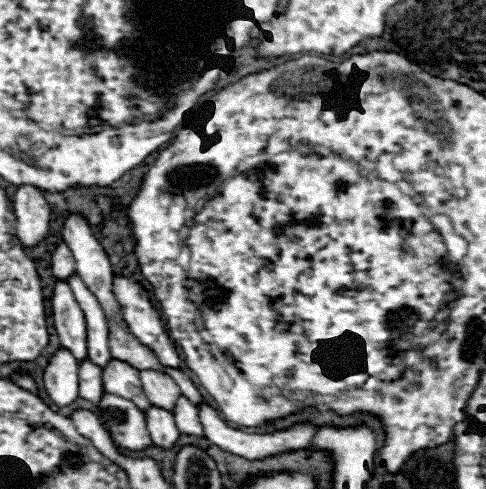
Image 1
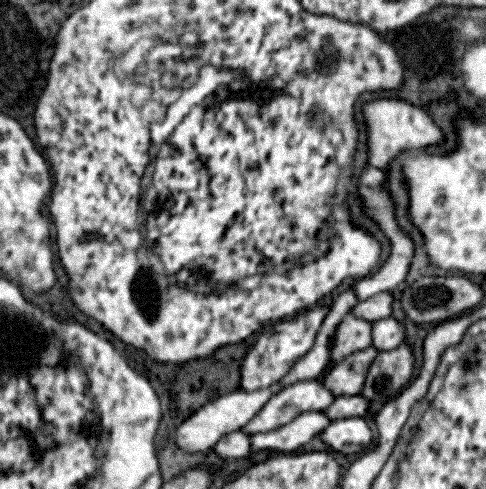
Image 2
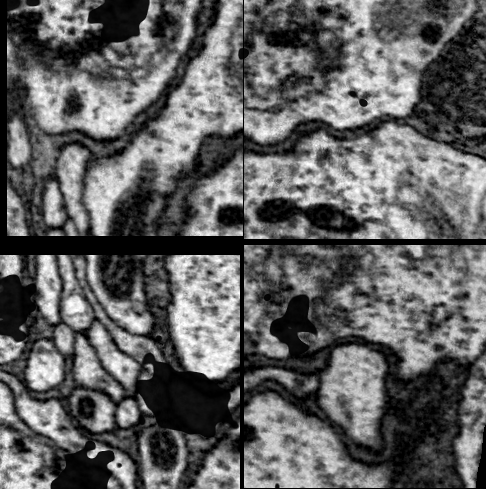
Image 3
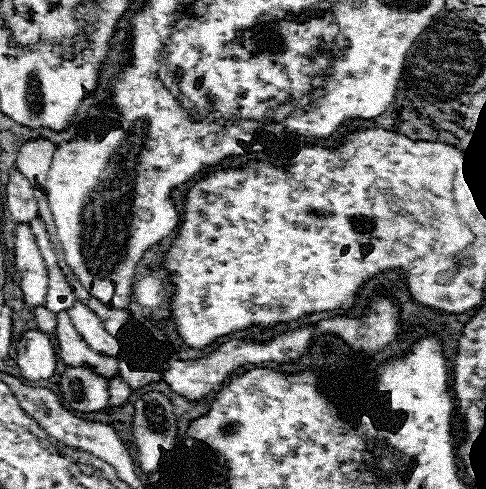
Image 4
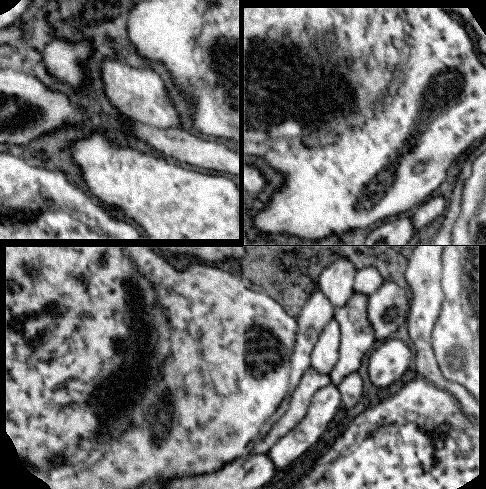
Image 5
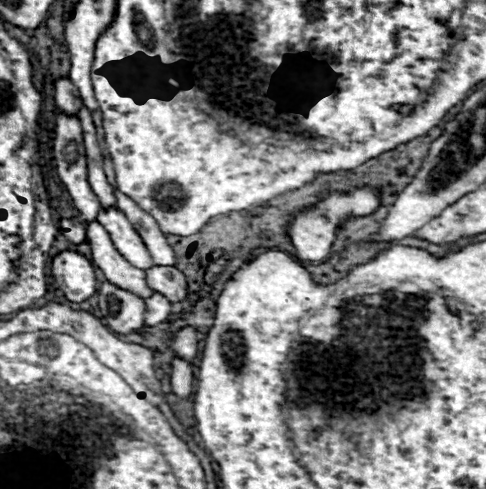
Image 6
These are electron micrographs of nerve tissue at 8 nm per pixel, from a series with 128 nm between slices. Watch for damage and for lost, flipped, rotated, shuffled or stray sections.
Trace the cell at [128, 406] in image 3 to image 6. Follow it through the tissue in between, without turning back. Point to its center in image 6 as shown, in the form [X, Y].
[158, 310]

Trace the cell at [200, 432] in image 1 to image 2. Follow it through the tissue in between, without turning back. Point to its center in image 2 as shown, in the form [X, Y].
[379, 306]

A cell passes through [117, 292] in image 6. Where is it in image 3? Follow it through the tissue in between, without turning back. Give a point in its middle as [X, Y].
[97, 414]

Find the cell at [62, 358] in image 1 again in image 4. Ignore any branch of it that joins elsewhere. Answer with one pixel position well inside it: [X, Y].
[36, 360]

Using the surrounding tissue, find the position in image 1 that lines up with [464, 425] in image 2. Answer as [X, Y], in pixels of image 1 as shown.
[70, 485]

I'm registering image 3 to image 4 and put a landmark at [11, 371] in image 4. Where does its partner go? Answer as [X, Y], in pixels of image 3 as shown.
[20, 371]

